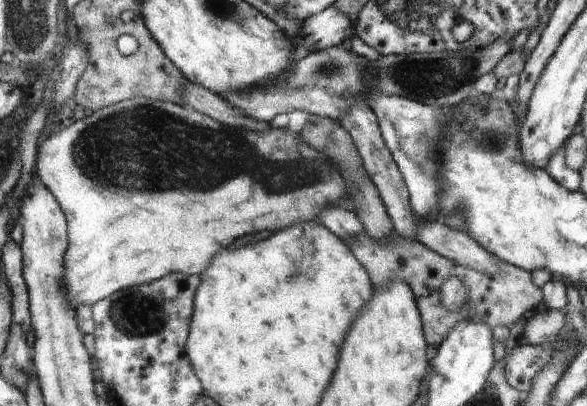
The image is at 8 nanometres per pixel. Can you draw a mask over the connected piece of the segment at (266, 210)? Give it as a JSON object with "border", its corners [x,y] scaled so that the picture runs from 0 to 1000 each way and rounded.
{"border":[[[232,239],[174,266],[174,271],[162,273],[147,296],[128,298],[118,313],[99,318],[95,330],[83,335],[72,355],[65,377],[60,421],[97,483],[97,495],[111,515],[112,532],[118,534],[119,616],[114,621],[114,719],[121,754],[129,761],[143,749],[160,756],[201,717],[211,717],[232,702],[259,700],[296,670],[317,670],[317,675],[337,680],[358,650],[361,631],[375,611],[388,606],[395,591],[402,591],[416,576],[440,571],[440,562],[443,567],[477,567],[477,562],[497,557],[504,547],[545,549],[542,527],[555,507],[579,507],[586,517],[605,522],[603,507],[596,498],[596,483],[593,483],[586,433],[579,429],[576,409],[569,409],[571,377],[564,389],[552,384],[545,369],[525,360],[516,340],[511,345],[511,335],[497,330],[491,315],[467,315],[463,305],[453,308],[450,325],[429,325],[422,315],[392,315],[392,310],[371,305],[371,296],[344,286],[325,261],[279,246]]]}

